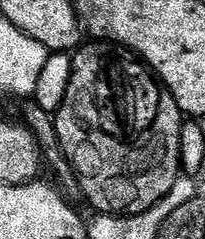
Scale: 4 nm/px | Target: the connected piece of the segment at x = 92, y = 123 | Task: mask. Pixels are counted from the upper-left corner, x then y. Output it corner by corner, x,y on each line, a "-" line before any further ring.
110,43
90,44
94,45
83,44
73,54
70,62
70,82
68,83
68,89
64,95
62,106
58,108
57,113
53,114
55,135
58,137
58,147
62,155
66,157
67,163
74,169
75,176
78,177
78,183
81,186
81,196
85,200
90,200
92,208
98,209
94,211
102,215
129,215
135,217
144,211
148,211
148,207
152,207
160,199
164,199
168,195
168,191
172,191
176,179
180,176
178,148
180,147
184,114
179,109
178,104
174,102
173,97
164,91
163,86
156,80
153,72
137,56
131,55
129,52
123,51
121,48
115,47

